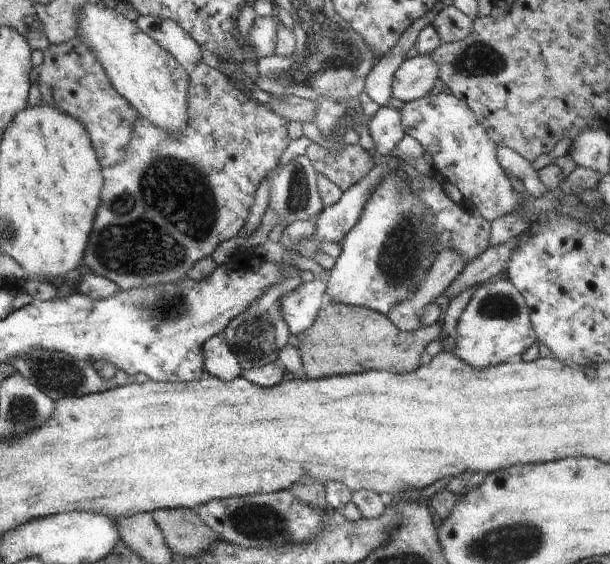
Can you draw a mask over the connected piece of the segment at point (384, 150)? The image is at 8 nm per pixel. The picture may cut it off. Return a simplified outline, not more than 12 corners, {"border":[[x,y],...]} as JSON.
{"border":[[383,106],[367,125],[376,150],[390,155],[405,135],[401,112]]}

